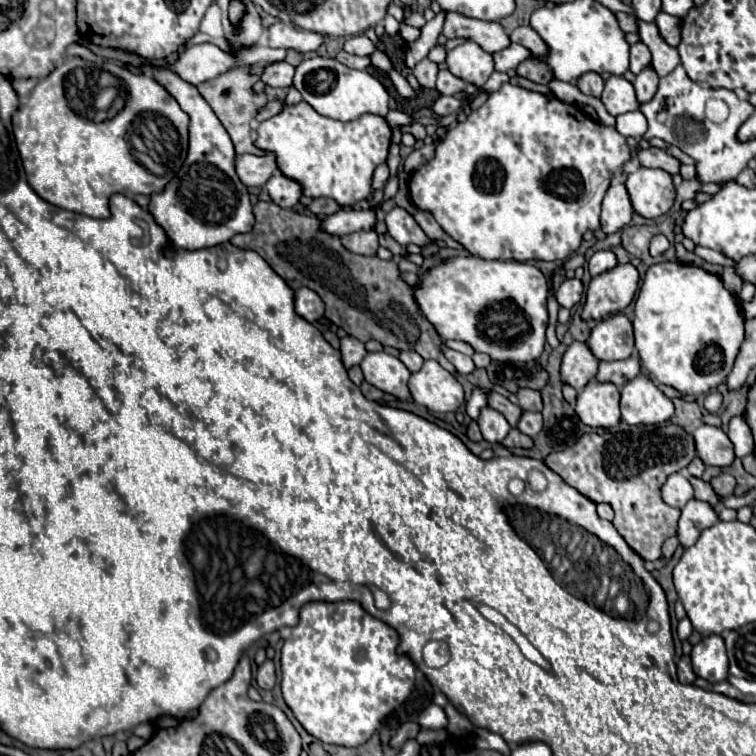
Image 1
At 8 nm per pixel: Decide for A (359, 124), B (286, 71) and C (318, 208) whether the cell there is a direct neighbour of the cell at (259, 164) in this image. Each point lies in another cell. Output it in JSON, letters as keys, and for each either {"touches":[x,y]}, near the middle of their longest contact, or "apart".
{"A":{"touches":[274,157]},"B":"apart","C":"apart"}

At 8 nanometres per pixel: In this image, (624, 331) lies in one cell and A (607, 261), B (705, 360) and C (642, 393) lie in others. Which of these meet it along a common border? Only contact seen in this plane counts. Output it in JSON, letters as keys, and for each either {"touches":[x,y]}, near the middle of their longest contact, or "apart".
{"A":"apart","B":{"touches":[634,337]},"C":"apart"}

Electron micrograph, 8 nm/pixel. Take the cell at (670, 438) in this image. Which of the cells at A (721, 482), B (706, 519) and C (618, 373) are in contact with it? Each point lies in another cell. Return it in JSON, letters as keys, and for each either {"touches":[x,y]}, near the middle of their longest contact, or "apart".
{"A":"apart","B":{"touches":[677,522]},"C":"apart"}

